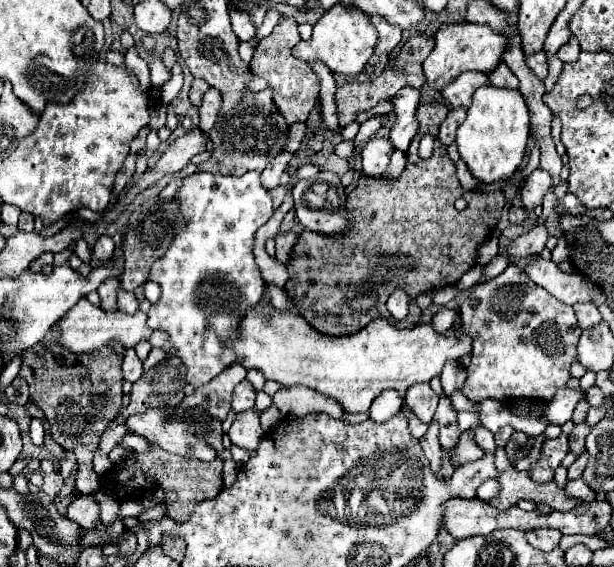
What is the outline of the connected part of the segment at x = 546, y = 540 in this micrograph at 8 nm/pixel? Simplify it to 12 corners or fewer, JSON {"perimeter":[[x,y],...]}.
{"perimeter":[[558,529],[526,531],[528,543],[552,551],[562,533]]}

